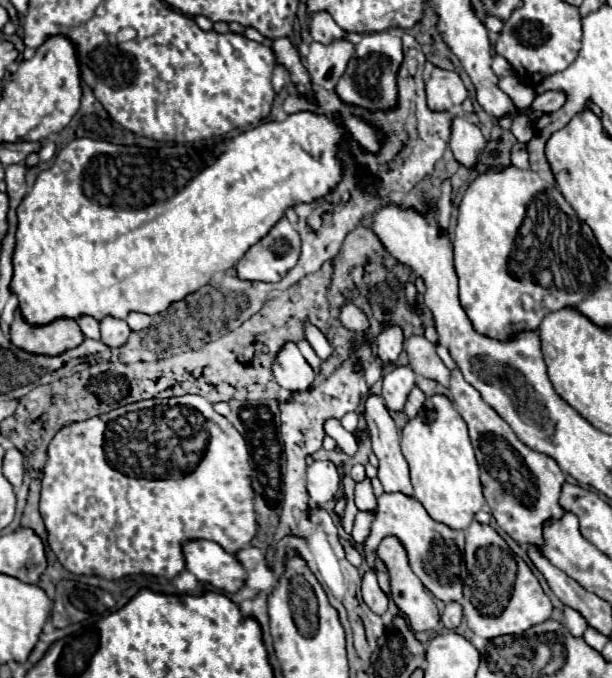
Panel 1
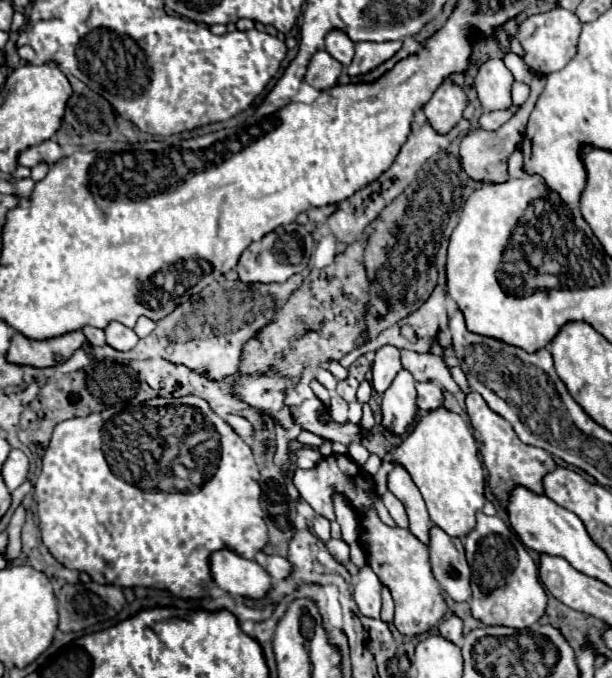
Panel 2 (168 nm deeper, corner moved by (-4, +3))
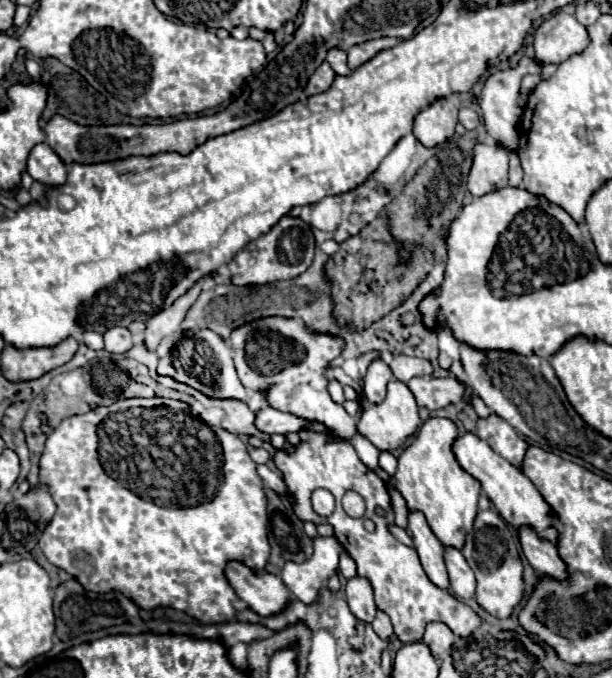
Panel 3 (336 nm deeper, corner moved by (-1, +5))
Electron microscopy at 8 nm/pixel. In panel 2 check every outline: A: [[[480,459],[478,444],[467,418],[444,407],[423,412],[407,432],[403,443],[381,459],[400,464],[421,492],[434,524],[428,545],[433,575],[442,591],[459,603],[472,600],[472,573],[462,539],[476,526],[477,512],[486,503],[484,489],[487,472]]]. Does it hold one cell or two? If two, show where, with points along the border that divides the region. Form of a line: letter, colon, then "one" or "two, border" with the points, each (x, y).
A: two, border (434, 525), (440, 527), (450, 536), (461, 539)

